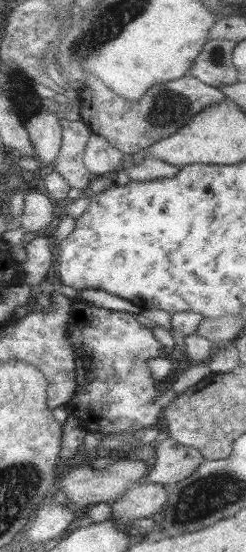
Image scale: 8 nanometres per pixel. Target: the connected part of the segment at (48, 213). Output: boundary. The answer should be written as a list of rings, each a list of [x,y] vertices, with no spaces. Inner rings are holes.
[[[25,192],[23,213],[20,226],[26,231],[40,232],[50,224],[55,224],[54,202],[43,192]]]

